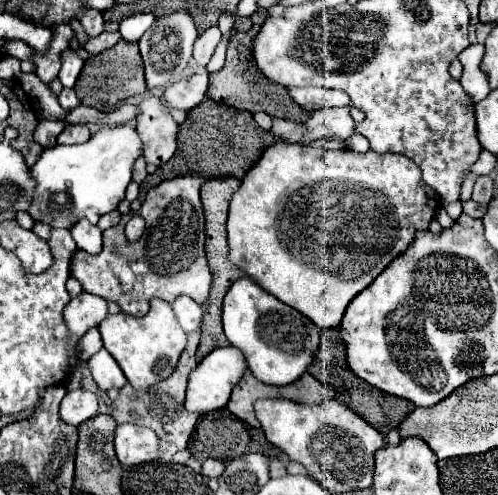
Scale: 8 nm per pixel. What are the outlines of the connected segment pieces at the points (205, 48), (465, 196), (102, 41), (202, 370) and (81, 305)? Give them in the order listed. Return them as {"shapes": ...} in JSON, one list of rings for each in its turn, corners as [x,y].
{"shapes":[[[[210,26],[208,30],[204,30],[204,32],[196,38],[196,42],[194,42],[194,60],[196,60],[198,64],[206,66],[208,60],[212,58],[214,48],[216,48],[216,44],[220,42],[220,38],[222,38],[222,32],[220,32],[218,26]]],[[[470,174],[462,183],[461,185],[461,191],[460,191],[460,198],[459,200],[461,202],[466,202],[471,199],[472,191],[474,182],[476,180],[477,176],[474,174]]],[[[102,32],[100,36],[90,38],[90,40],[84,44],[84,50],[86,50],[88,54],[100,54],[100,52],[112,48],[120,38],[122,38],[122,36],[120,36],[118,32]]],[[[226,346],[226,348],[218,348],[212,350],[202,362],[198,362],[198,366],[192,370],[190,378],[188,378],[188,388],[186,388],[186,410],[188,412],[212,412],[218,408],[224,408],[228,404],[228,398],[232,394],[232,388],[238,384],[238,380],[242,378],[246,370],[246,360],[242,356],[242,352],[234,346]]],[[[82,292],[64,308],[64,322],[70,332],[70,342],[76,343],[90,328],[96,328],[108,316],[108,302],[94,294]]]]}

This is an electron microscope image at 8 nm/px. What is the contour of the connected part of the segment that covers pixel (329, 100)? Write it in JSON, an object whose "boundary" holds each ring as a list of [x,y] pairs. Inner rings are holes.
{"boundary":[[[310,86],[310,88],[290,88],[288,92],[294,98],[294,102],[308,112],[350,104],[350,98],[346,92],[332,90],[332,88],[312,88]]]}

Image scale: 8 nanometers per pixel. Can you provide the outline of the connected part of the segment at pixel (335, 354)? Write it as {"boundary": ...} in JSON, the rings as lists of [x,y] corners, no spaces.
{"boundary":[[[338,328],[322,332],[322,346],[316,354],[316,358],[312,360],[312,364],[308,366],[308,372],[316,378],[320,378],[326,386],[330,386],[336,394],[336,400],[342,402],[344,406],[348,406],[350,410],[354,410],[356,414],[360,414],[368,424],[372,424],[376,430],[380,430],[384,436],[396,428],[416,406],[410,404],[410,400],[400,400],[394,396],[388,396],[386,392],[370,386],[368,382],[364,382],[362,378],[358,378],[346,364],[346,348],[342,342],[342,336],[338,332]]]}

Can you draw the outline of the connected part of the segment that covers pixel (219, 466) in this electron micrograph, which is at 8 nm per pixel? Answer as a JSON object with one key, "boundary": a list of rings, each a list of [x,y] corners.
{"boundary":[[[208,458],[206,462],[204,462],[204,466],[202,466],[202,474],[204,476],[208,476],[208,478],[218,478],[220,474],[222,474],[222,470],[224,470],[226,466],[224,466],[224,462],[222,460],[214,460],[214,458]]]}

